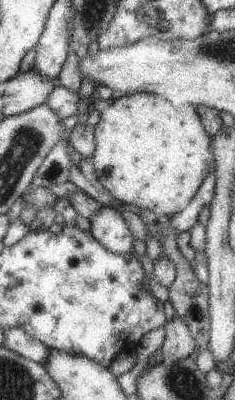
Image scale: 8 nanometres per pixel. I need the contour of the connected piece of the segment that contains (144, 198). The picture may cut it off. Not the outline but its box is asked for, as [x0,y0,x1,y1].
[89,93,211,216]

